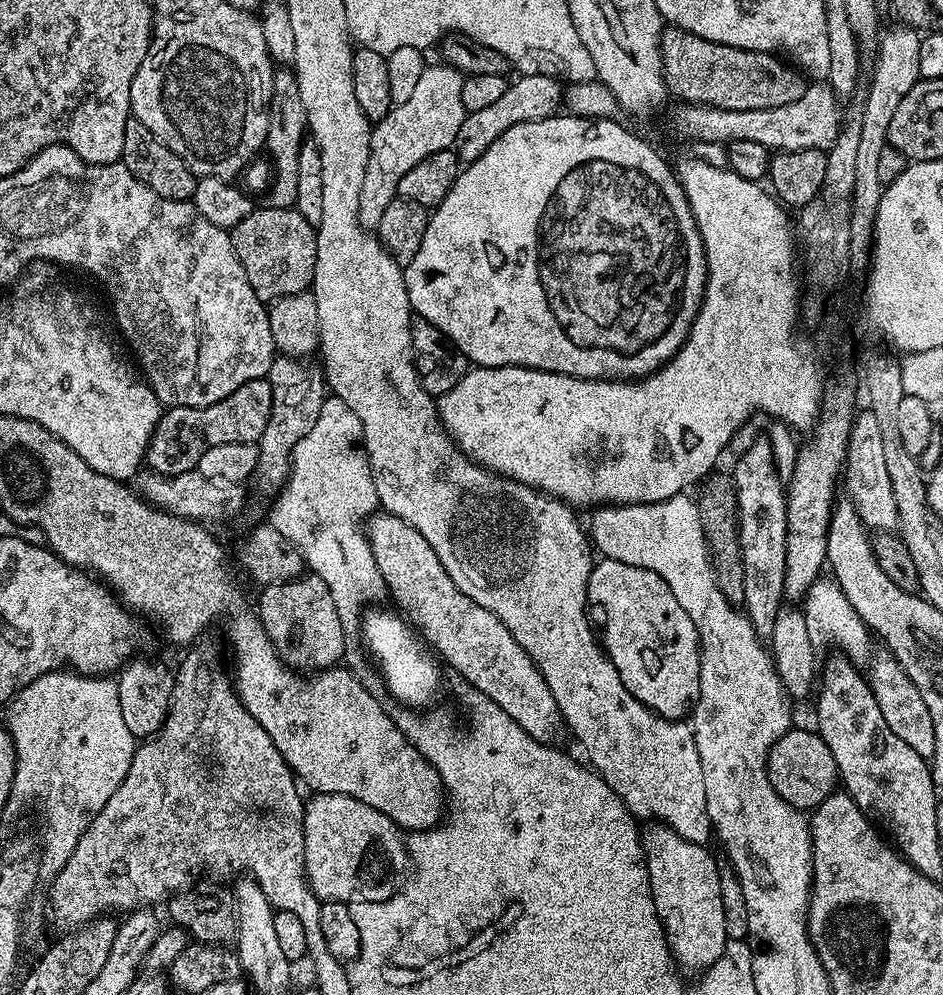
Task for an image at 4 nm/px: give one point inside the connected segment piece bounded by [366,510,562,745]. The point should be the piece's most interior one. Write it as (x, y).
(473, 642)

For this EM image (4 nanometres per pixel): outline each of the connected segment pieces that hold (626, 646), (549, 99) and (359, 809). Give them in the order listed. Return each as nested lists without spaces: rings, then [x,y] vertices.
[[[597,559],[588,579],[588,611],[608,660],[618,670],[626,690],[651,712],[663,714],[668,720],[683,721],[696,706],[700,670],[696,666],[688,668],[688,648],[676,644],[676,632],[672,629],[676,620],[672,616],[683,617],[684,611],[666,582],[648,568]]]
[[[520,74],[515,78],[517,80],[513,79],[509,83],[502,98],[497,98],[483,110],[474,110],[465,115],[454,145],[456,158],[461,165],[467,166],[482,158],[482,154],[486,154],[486,150],[490,150],[490,146],[494,146],[494,142],[498,142],[498,138],[502,138],[506,130],[510,130],[510,126],[518,126],[522,122],[538,122],[547,116],[557,115],[562,104],[562,88],[553,77]]]
[[[325,792],[311,798],[313,800],[309,804],[307,801],[302,808],[302,857],[308,884],[319,901],[343,902],[348,897],[348,892],[352,892],[352,880],[356,880],[356,864],[363,864],[360,855],[364,854],[364,848],[372,848],[376,840],[384,840],[384,844],[388,844],[388,852],[392,852],[394,858],[400,858],[403,856],[401,847],[406,840],[401,829],[390,817],[374,810],[374,806],[366,806],[366,802],[358,802],[358,798]]]

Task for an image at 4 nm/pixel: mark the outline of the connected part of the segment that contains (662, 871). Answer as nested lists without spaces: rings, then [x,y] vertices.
[[[652,822],[642,832],[648,881],[664,937],[677,965],[707,970],[724,955],[729,939],[722,910],[718,863],[705,845],[682,839],[666,824]]]

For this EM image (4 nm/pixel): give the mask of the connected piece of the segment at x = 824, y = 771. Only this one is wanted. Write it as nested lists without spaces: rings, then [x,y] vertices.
[[[799,726],[793,727],[768,752],[768,781],[770,786],[790,806],[801,810],[817,808],[823,800],[837,791],[838,773],[834,754],[826,742],[815,731],[807,732]]]

